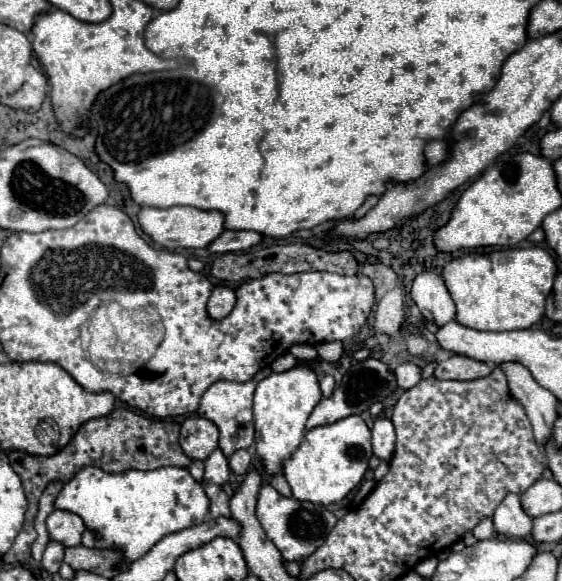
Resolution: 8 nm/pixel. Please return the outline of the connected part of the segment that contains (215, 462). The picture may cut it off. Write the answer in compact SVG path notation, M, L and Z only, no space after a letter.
M216 448L206 460L206 470L204 470L204 482L208 484L216 484L222 486L228 482L230 476L230 466L228 466L228 458L224 456L224 452L220 448Z

